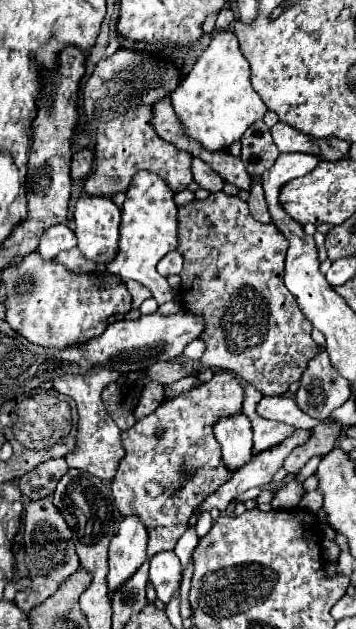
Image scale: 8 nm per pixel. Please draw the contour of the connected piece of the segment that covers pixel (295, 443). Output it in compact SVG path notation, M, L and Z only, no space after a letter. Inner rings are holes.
M286 438L286 442L282 442L282 446L276 446L274 450L266 450L266 454L254 454L254 458L242 466L242 470L236 470L234 476L224 482L214 494L210 494L202 504L200 510L226 510L226 506L230 504L230 500L234 500L236 496L240 496L242 492L256 488L256 486L266 486L270 484L272 476L282 468L286 456L306 444L308 438Z

